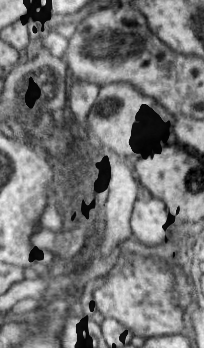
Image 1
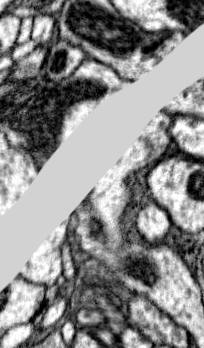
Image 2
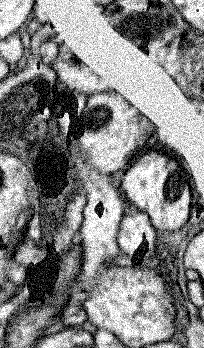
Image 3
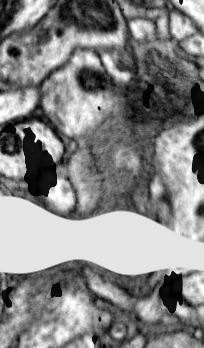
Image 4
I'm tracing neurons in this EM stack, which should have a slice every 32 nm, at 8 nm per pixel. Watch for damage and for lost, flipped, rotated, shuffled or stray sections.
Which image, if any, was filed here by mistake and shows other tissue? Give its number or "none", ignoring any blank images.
none

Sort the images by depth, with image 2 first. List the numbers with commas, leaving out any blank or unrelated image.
2, 4, 1, 3

